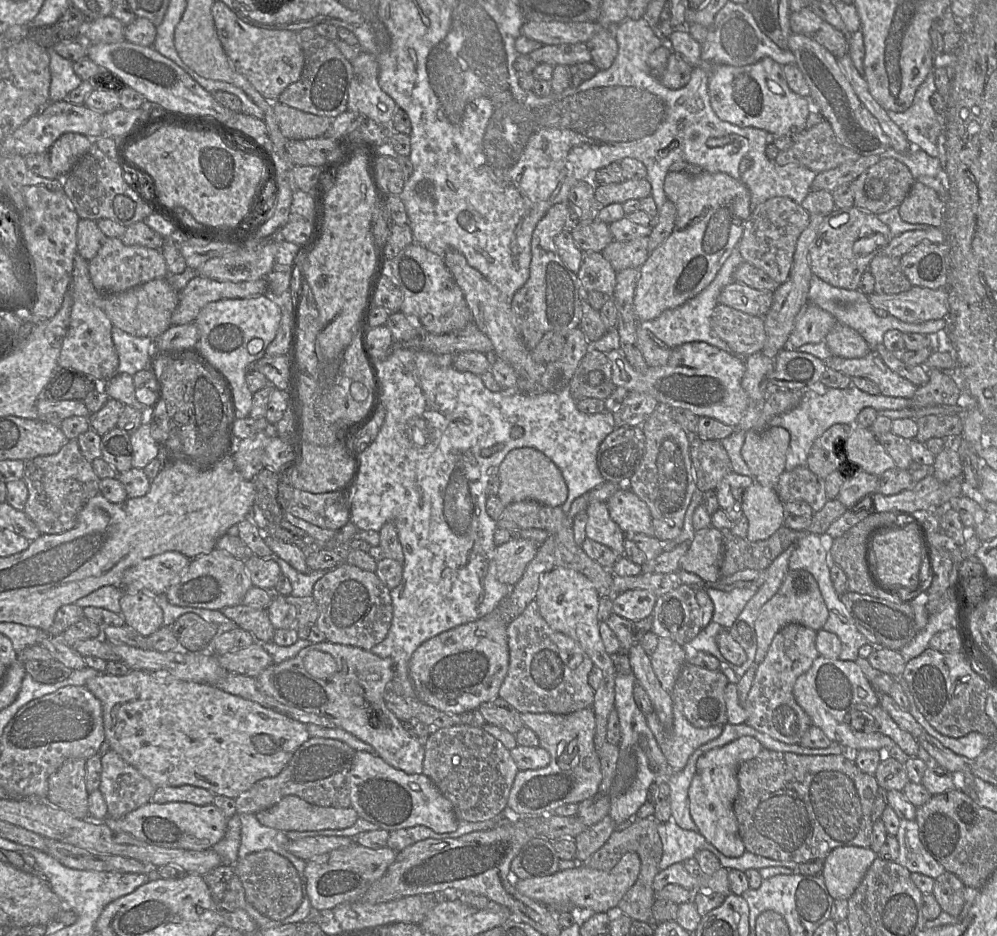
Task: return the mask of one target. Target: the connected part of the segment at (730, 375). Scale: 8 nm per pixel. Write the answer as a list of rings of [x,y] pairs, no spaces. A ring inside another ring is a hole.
[[[687,342],[672,348],[666,365],[648,367],[642,373],[629,364],[620,349],[611,350],[606,356],[611,364],[613,384],[625,388],[627,392],[649,394],[659,403],[671,408],[688,409],[698,417],[714,418],[734,428],[738,426],[747,409],[748,397],[741,385],[746,371],[744,360],[706,342]],[[621,371],[627,374],[627,380],[622,378]]]

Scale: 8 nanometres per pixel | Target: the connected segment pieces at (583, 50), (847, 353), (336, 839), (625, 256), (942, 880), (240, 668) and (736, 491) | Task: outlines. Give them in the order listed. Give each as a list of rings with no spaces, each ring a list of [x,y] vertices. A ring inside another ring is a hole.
[[[586,43],[543,45],[528,56],[538,64],[572,66],[591,62],[591,54]]]
[[[837,323],[825,339],[832,355],[843,358],[862,358],[872,349],[853,328]]]
[[[312,836],[298,840],[291,840],[287,850],[305,861],[315,856],[328,853],[340,847],[349,846],[354,842],[350,837],[339,836]]]
[[[639,237],[631,241],[611,242],[601,252],[616,272],[627,268],[639,269],[648,258],[649,237]]]
[[[945,871],[935,879],[932,895],[942,911],[958,916],[964,906],[964,889],[965,885],[956,875]]]
[[[254,642],[236,652],[217,655],[217,660],[228,672],[253,678],[257,678],[264,669],[274,664],[273,658],[260,642]]]
[[[729,472],[716,488],[719,507],[724,510],[732,522],[743,515],[742,496],[744,491],[754,482],[750,476]]]

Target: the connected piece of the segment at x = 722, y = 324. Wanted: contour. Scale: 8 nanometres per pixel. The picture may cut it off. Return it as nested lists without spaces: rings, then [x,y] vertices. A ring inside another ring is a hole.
[[[718,303],[713,309],[711,328],[729,347],[745,356],[761,352],[767,335],[764,318]]]

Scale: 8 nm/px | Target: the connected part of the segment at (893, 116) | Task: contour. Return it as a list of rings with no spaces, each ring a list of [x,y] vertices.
[[[934,69],[917,89],[911,106],[904,112],[887,111],[889,118],[903,131],[911,146],[920,148],[929,156],[939,155],[937,142],[928,138],[928,129],[932,124],[940,123],[942,133],[942,115],[937,114],[930,98],[936,92]]]

